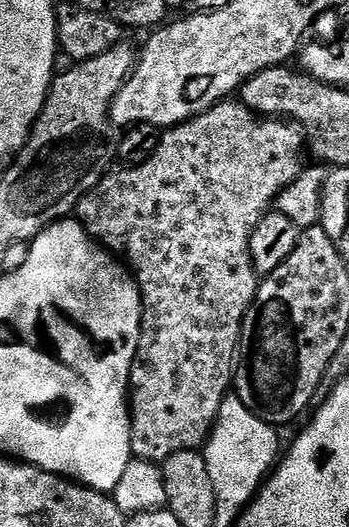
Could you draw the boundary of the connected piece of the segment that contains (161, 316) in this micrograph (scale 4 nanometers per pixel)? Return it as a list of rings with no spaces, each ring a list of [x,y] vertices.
[[[223,101],[223,102],[221,102],[221,103],[217,103],[217,105],[216,105],[216,106],[214,106],[214,107],[210,107],[210,108],[208,108],[208,110],[207,110],[207,111],[205,111],[205,112],[204,112],[204,113],[200,113],[200,114],[199,114],[199,115],[198,115],[198,116],[197,116],[197,117],[196,117],[196,118],[195,118],[195,119],[189,119],[189,120],[188,120],[188,121],[184,121],[184,122],[183,122],[183,123],[177,123],[177,125],[175,125],[175,126],[174,126],[174,127],[171,127],[171,128],[169,128],[169,129],[166,129],[166,130],[163,130],[163,131],[162,131],[162,132],[161,132],[161,135],[160,135],[160,138],[159,138],[159,140],[158,140],[158,144],[157,144],[157,145],[156,145],[156,149],[155,149],[155,150],[154,150],[154,152],[153,152],[153,153],[152,153],[152,157],[148,157],[148,161],[144,161],[144,162],[143,162],[143,163],[141,163],[141,164],[140,164],[140,165],[136,165],[136,166],[135,166],[135,167],[127,167],[127,166],[125,166],[125,165],[122,165],[122,166],[119,166],[119,167],[118,167],[118,168],[117,168],[117,169],[111,169],[111,170],[109,170],[109,171],[107,171],[107,172],[106,172],[106,174],[105,174],[105,175],[103,175],[103,176],[102,176],[102,179],[101,179],[101,181],[99,181],[99,182],[98,182],[98,184],[97,184],[97,185],[95,185],[95,186],[94,186],[94,188],[93,188],[93,189],[92,189],[92,190],[91,190],[91,191],[89,191],[89,192],[88,192],[88,193],[87,193],[87,194],[86,194],[86,196],[85,196],[85,197],[83,197],[83,198],[82,198],[82,200],[81,200],[81,201],[80,201],[80,202],[79,202],[79,203],[78,203],[78,205],[77,205],[77,208],[76,208],[76,218],[77,218],[77,220],[78,220],[78,222],[79,222],[79,223],[81,223],[81,224],[82,224],[82,228],[84,228],[84,230],[86,230],[86,231],[87,231],[87,233],[88,233],[88,234],[89,234],[89,235],[91,235],[91,236],[92,236],[92,237],[93,237],[93,239],[96,239],[96,240],[98,240],[98,242],[99,242],[99,243],[101,243],[101,244],[102,244],[102,246],[103,246],[103,247],[105,247],[105,248],[106,248],[106,250],[107,250],[107,251],[109,251],[109,252],[111,252],[111,253],[113,253],[113,254],[114,254],[114,255],[115,255],[115,256],[117,256],[117,258],[118,258],[118,259],[119,259],[119,260],[122,260],[122,261],[124,261],[124,263],[125,263],[125,266],[126,266],[126,267],[127,267],[127,268],[129,268],[129,270],[130,270],[130,271],[131,271],[131,272],[132,272],[132,274],[133,274],[133,277],[134,277],[134,282],[135,282],[135,283],[137,283],[137,284],[138,284],[138,292],[140,292],[140,293],[141,293],[141,294],[142,294],[142,328],[141,328],[141,329],[140,329],[140,341],[139,341],[139,342],[138,342],[138,352],[137,352],[137,353],[136,353],[136,357],[135,357],[135,358],[134,358],[134,364],[133,364],[133,365],[132,365],[132,369],[131,369],[131,370],[130,370],[130,389],[129,389],[129,392],[128,392],[128,406],[129,406],[129,408],[130,408],[130,453],[131,453],[131,456],[133,456],[133,458],[135,458],[135,459],[143,459],[143,460],[144,460],[144,461],[148,461],[148,462],[149,462],[149,463],[156,463],[156,464],[159,464],[159,465],[160,465],[160,464],[161,464],[161,463],[162,463],[162,462],[163,462],[163,461],[165,461],[165,459],[167,459],[167,458],[168,458],[168,457],[172,457],[172,453],[180,453],[180,452],[181,452],[181,451],[196,451],[196,450],[199,450],[199,448],[201,448],[201,447],[202,447],[202,446],[203,446],[203,444],[205,444],[205,442],[206,442],[206,440],[207,440],[207,439],[209,439],[209,438],[210,438],[210,429],[211,429],[211,427],[213,427],[213,425],[214,425],[214,422],[215,422],[215,421],[216,421],[216,417],[217,417],[217,416],[218,416],[218,413],[219,413],[219,411],[220,411],[220,405],[221,405],[221,404],[222,404],[222,403],[223,403],[223,401],[224,401],[224,400],[225,400],[225,399],[226,399],[226,396],[227,396],[227,395],[229,395],[229,394],[231,394],[231,391],[232,391],[232,384],[233,384],[233,382],[234,382],[234,368],[235,368],[235,366],[236,366],[236,352],[237,352],[237,350],[238,350],[238,338],[239,338],[239,337],[240,337],[240,333],[241,333],[241,332],[242,332],[242,318],[244,318],[244,317],[245,317],[245,316],[246,316],[246,314],[247,314],[247,313],[248,313],[248,309],[249,309],[249,308],[250,308],[250,306],[251,306],[251,305],[252,305],[252,301],[253,301],[253,300],[254,300],[254,298],[255,298],[255,297],[256,297],[256,293],[257,293],[257,292],[258,292],[258,284],[259,284],[259,282],[260,282],[260,276],[259,276],[259,274],[258,274],[258,272],[257,272],[257,271],[255,271],[255,270],[254,270],[254,262],[253,262],[253,261],[252,261],[252,257],[251,257],[251,256],[250,256],[250,238],[251,238],[251,237],[252,237],[252,233],[253,233],[253,232],[254,232],[254,230],[255,230],[255,229],[256,229],[256,225],[260,225],[260,221],[261,221],[261,220],[262,220],[262,218],[264,218],[264,216],[266,216],[266,215],[267,215],[267,214],[268,214],[268,212],[269,212],[269,211],[270,211],[270,210],[271,210],[271,207],[272,207],[272,204],[273,204],[273,203],[274,203],[274,202],[275,202],[275,200],[277,200],[277,198],[278,198],[278,195],[279,195],[279,193],[280,193],[280,192],[282,192],[282,190],[284,190],[284,188],[286,188],[286,187],[287,187],[287,186],[288,186],[288,185],[292,185],[292,181],[296,181],[296,177],[297,177],[297,176],[298,176],[298,175],[301,175],[301,174],[302,174],[302,172],[303,172],[303,170],[304,170],[304,162],[303,162],[303,163],[302,163],[302,147],[303,147],[303,151],[304,151],[304,144],[305,144],[305,143],[306,143],[306,142],[307,142],[307,139],[308,139],[308,135],[307,135],[307,132],[306,132],[306,131],[305,131],[305,130],[304,130],[304,128],[303,128],[303,126],[302,126],[302,124],[301,124],[301,122],[298,122],[298,121],[287,121],[287,120],[286,120],[286,119],[285,119],[285,118],[282,118],[282,117],[267,117],[267,116],[264,116],[264,115],[258,115],[258,114],[257,114],[257,113],[255,113],[255,111],[251,111],[251,110],[250,110],[250,108],[249,108],[249,107],[245,107],[245,106],[244,106],[244,105],[243,105],[243,103],[241,103],[241,101]]]

